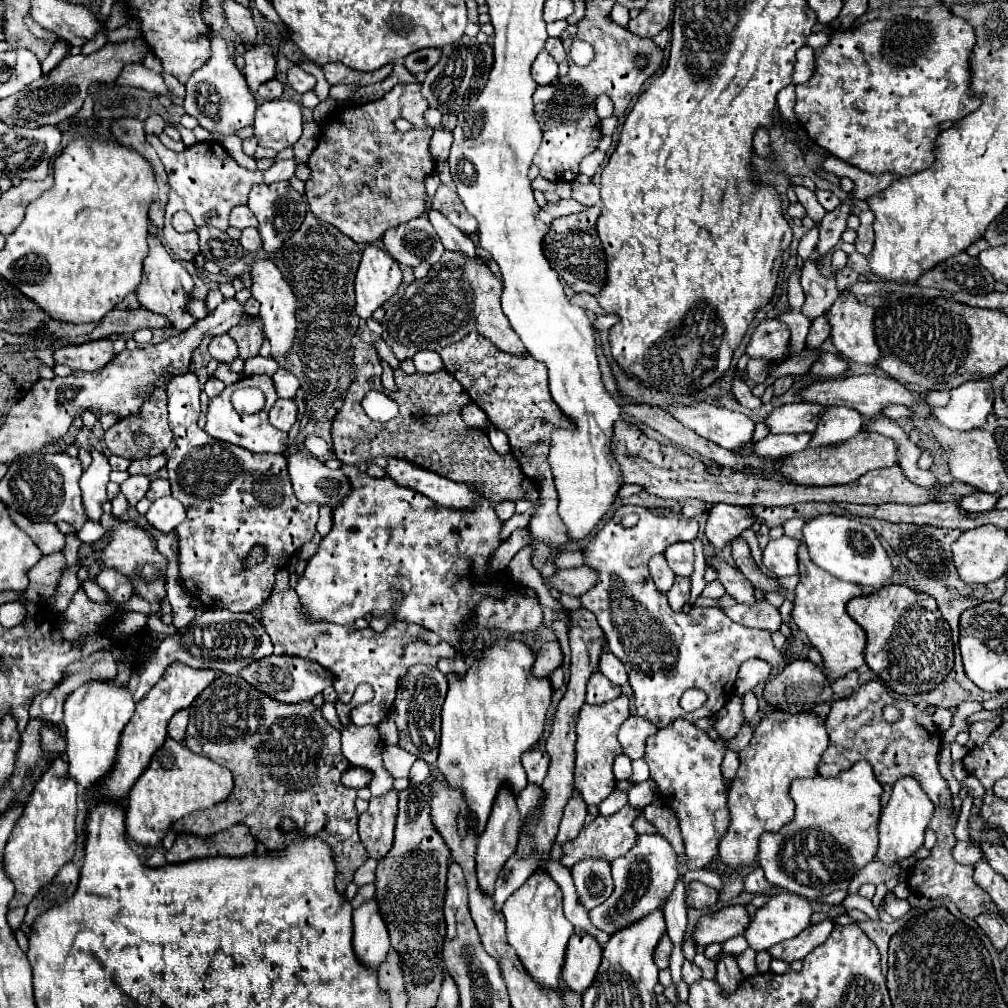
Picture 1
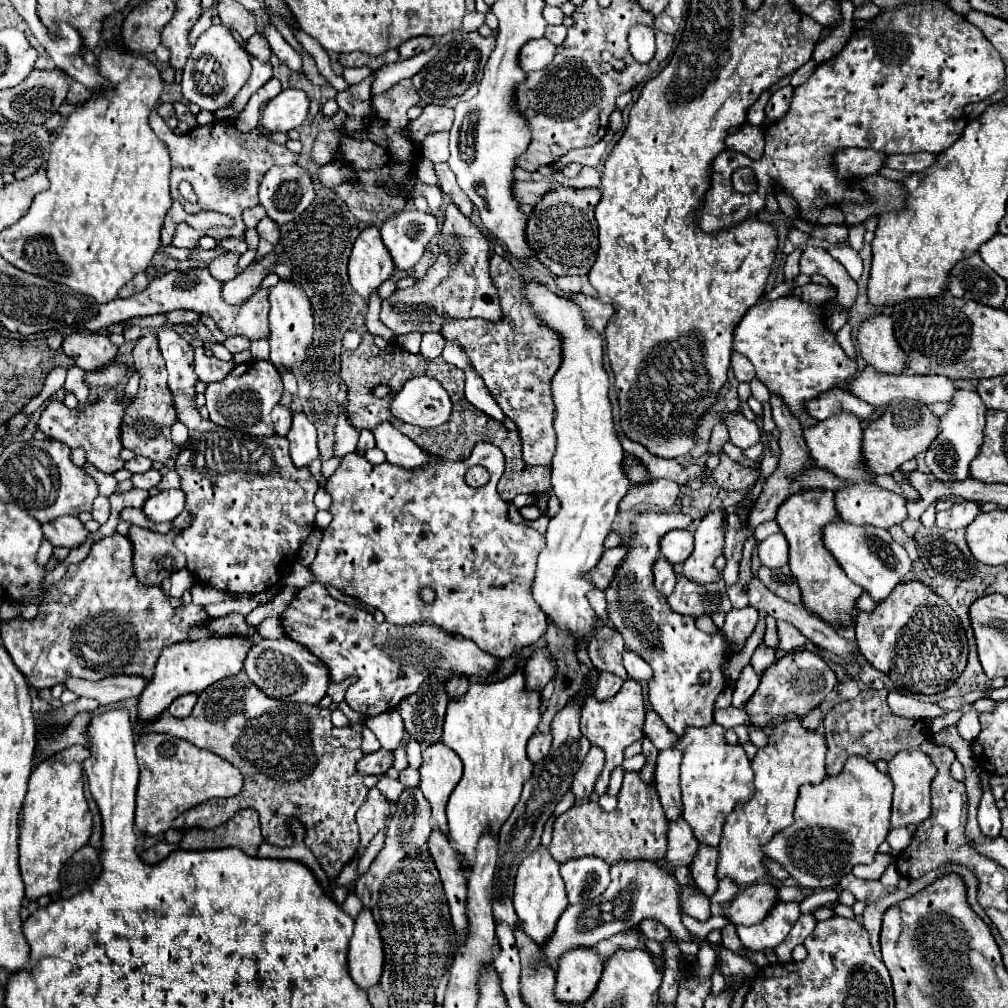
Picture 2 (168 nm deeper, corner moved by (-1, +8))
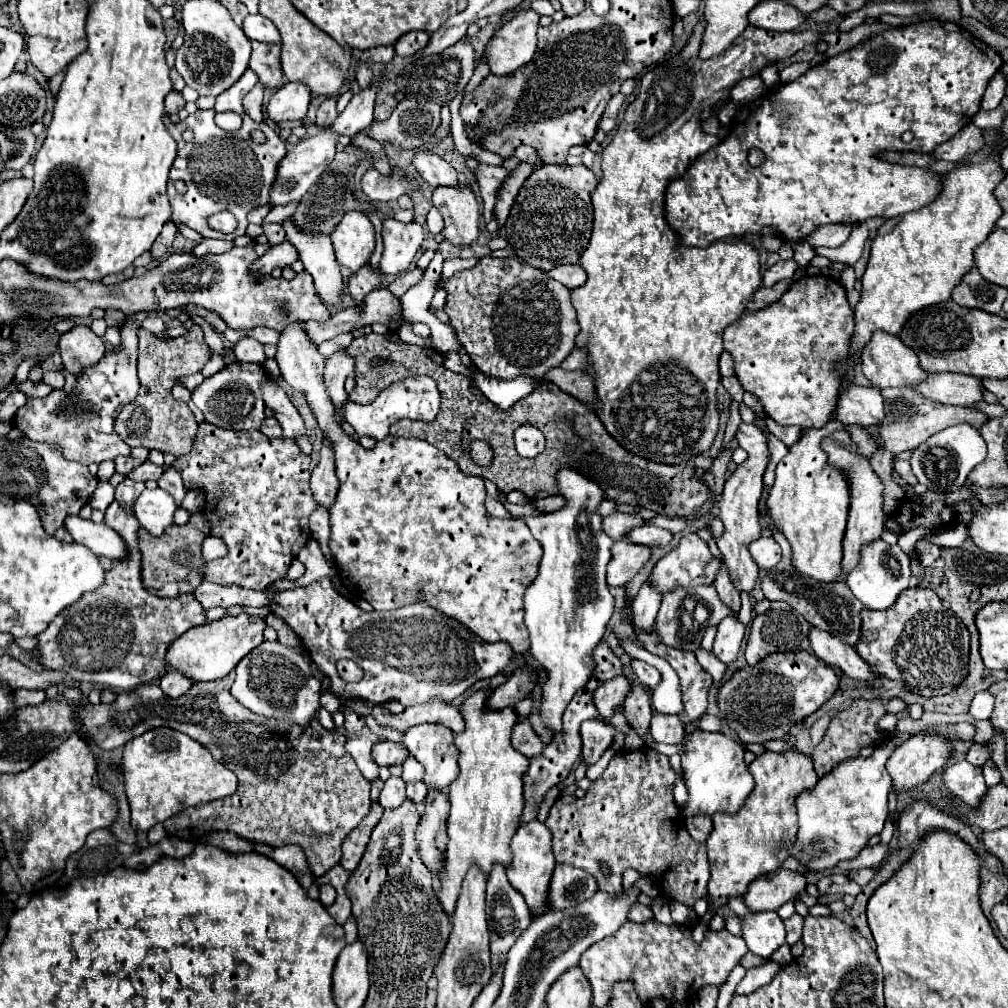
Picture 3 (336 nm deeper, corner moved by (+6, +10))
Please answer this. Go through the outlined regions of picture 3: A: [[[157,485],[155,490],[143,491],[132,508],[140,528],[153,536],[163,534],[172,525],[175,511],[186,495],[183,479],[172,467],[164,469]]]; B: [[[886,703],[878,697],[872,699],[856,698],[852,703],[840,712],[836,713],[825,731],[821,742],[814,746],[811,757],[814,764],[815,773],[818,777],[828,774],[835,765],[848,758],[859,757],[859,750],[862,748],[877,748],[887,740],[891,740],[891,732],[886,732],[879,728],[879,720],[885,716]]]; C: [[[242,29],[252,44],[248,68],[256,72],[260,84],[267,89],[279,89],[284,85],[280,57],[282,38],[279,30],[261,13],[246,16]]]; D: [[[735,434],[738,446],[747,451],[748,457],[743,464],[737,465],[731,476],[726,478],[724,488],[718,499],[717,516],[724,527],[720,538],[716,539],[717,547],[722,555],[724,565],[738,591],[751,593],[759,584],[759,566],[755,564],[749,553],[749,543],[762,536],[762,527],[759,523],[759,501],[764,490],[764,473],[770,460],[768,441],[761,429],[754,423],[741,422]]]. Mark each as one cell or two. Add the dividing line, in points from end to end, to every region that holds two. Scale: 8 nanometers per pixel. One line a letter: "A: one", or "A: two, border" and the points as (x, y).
A: two, border (157, 487), (164, 489), (178, 506)
B: one
C: two, border (251, 41), (258, 40), (281, 45)
D: one

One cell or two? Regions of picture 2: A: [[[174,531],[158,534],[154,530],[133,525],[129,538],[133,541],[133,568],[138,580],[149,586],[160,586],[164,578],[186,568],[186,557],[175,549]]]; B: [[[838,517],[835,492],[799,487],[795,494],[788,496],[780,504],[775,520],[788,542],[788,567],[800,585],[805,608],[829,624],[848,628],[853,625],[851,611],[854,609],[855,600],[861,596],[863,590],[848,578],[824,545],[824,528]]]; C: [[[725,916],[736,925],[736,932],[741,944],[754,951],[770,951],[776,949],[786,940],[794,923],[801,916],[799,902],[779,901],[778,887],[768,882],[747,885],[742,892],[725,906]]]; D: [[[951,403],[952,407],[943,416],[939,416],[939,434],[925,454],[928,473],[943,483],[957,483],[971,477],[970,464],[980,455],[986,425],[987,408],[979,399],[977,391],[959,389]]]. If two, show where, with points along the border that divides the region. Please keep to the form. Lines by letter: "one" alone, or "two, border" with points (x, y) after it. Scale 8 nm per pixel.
A: one
B: one
C: two, border (778, 900), (757, 923), (736, 925)
D: one

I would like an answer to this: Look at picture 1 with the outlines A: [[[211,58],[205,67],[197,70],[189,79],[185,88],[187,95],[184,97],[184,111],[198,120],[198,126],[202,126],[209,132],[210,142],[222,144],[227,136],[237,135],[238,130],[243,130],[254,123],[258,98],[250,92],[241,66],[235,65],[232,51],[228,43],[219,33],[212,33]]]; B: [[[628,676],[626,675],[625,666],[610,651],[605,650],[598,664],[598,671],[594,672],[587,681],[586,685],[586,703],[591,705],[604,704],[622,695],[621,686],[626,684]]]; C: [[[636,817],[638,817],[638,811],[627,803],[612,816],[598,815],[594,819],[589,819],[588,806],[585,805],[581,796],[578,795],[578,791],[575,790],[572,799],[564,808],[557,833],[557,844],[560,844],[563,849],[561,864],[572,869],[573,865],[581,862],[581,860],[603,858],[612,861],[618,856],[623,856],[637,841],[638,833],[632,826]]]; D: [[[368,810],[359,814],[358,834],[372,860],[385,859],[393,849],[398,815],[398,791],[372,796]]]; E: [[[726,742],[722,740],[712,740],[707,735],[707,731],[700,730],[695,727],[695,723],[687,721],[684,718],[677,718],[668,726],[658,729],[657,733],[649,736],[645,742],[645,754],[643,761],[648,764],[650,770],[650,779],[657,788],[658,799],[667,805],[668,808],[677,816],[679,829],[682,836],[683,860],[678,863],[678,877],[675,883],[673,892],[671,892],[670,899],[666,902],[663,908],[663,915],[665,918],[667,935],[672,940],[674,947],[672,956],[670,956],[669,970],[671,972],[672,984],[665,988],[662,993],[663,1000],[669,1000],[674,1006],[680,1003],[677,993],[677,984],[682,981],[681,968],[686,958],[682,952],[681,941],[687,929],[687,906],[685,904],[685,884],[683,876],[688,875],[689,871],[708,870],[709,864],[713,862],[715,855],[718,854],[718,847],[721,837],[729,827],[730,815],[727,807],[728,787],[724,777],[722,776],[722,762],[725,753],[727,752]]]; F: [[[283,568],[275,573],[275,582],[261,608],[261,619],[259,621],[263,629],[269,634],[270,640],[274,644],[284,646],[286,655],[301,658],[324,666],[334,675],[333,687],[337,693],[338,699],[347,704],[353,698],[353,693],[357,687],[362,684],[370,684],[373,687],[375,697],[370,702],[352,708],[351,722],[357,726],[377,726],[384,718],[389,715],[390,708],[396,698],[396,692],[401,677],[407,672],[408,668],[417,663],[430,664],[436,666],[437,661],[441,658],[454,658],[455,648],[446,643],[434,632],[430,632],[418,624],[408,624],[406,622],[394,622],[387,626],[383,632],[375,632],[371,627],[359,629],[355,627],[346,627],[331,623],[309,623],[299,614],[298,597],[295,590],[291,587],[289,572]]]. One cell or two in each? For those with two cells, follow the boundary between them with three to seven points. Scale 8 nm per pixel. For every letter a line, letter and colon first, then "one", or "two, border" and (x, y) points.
A: one
B: two, border (598, 671), (609, 678), (620, 687)
C: two, border (589, 819), (577, 835), (562, 846)
D: one
E: one
F: one

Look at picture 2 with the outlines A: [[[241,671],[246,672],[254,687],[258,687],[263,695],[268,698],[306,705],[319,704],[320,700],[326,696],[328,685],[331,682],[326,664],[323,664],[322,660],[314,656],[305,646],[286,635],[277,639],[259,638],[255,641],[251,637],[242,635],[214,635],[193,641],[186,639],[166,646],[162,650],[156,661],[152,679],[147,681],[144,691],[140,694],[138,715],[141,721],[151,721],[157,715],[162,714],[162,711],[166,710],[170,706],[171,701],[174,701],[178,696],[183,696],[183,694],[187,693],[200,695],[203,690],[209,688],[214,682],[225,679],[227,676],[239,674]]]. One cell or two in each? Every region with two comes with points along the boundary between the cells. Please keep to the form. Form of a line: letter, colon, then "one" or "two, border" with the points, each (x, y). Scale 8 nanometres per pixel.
A: two, border (255, 641), (245, 657), (243, 670)

